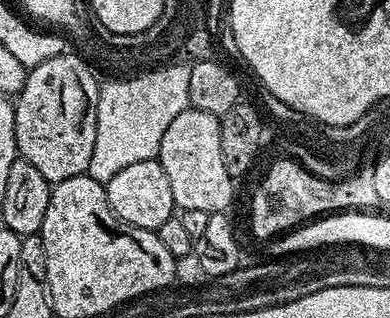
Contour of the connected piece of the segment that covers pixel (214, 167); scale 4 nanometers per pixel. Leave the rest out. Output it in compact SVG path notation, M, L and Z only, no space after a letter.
M188 107L164 131L156 158L168 175L172 199L179 210L226 213L234 201L235 178L229 176L221 151L221 123L215 114Z

